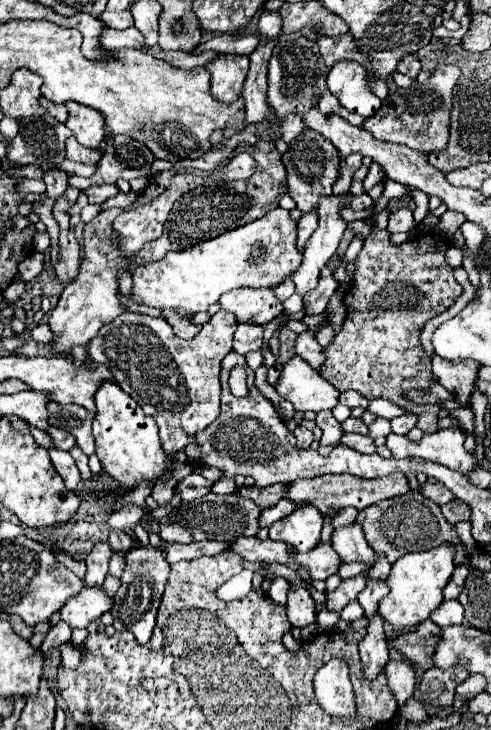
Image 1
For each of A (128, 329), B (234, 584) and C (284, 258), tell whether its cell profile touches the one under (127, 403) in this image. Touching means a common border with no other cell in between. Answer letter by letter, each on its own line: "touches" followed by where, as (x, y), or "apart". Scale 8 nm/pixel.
A: touches (147, 415)
B: apart
C: apart

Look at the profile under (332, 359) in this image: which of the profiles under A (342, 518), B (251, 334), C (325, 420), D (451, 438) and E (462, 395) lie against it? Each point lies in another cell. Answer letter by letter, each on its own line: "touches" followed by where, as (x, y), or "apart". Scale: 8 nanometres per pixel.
A: apart
B: apart
C: apart
D: touches (431, 433)
E: touches (432, 369)

